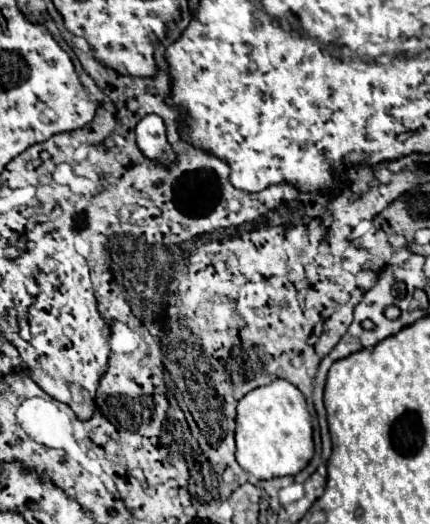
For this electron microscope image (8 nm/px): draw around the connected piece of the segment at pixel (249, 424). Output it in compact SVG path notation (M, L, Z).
M285 379L249 391L237 403L235 457L237 463L257 479L295 475L313 457L313 427L303 393Z

